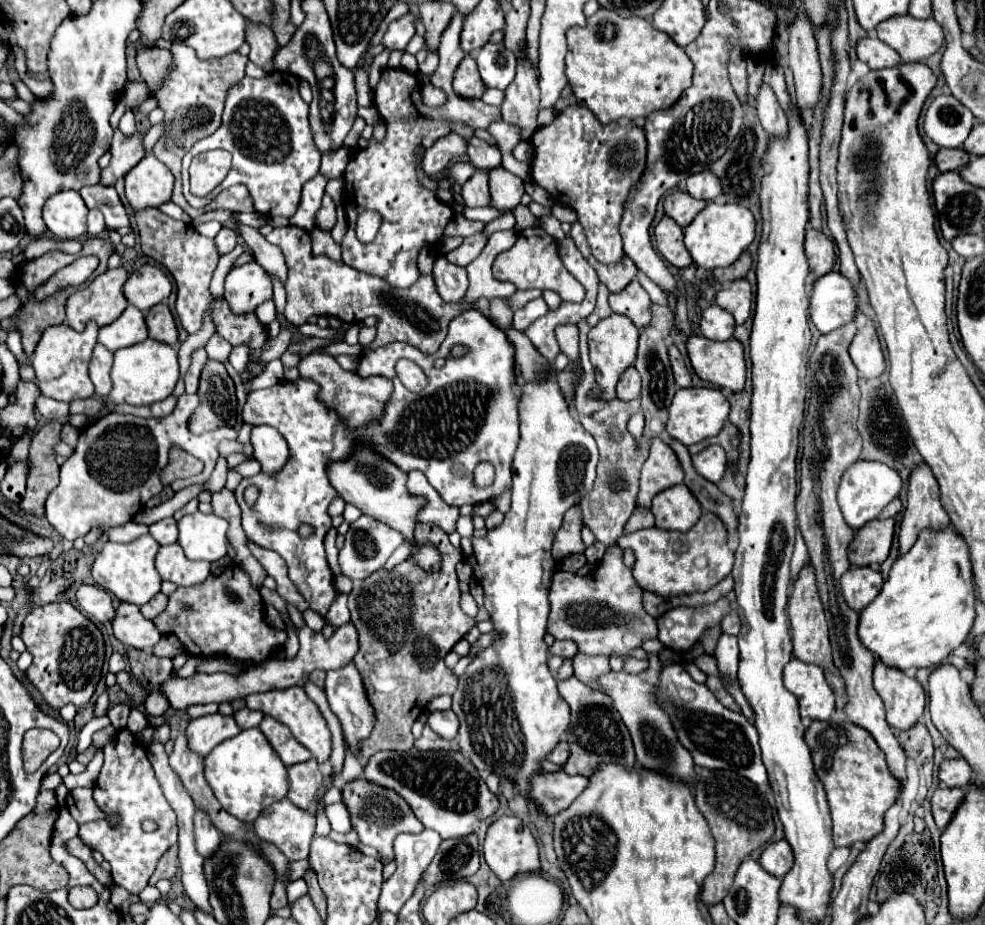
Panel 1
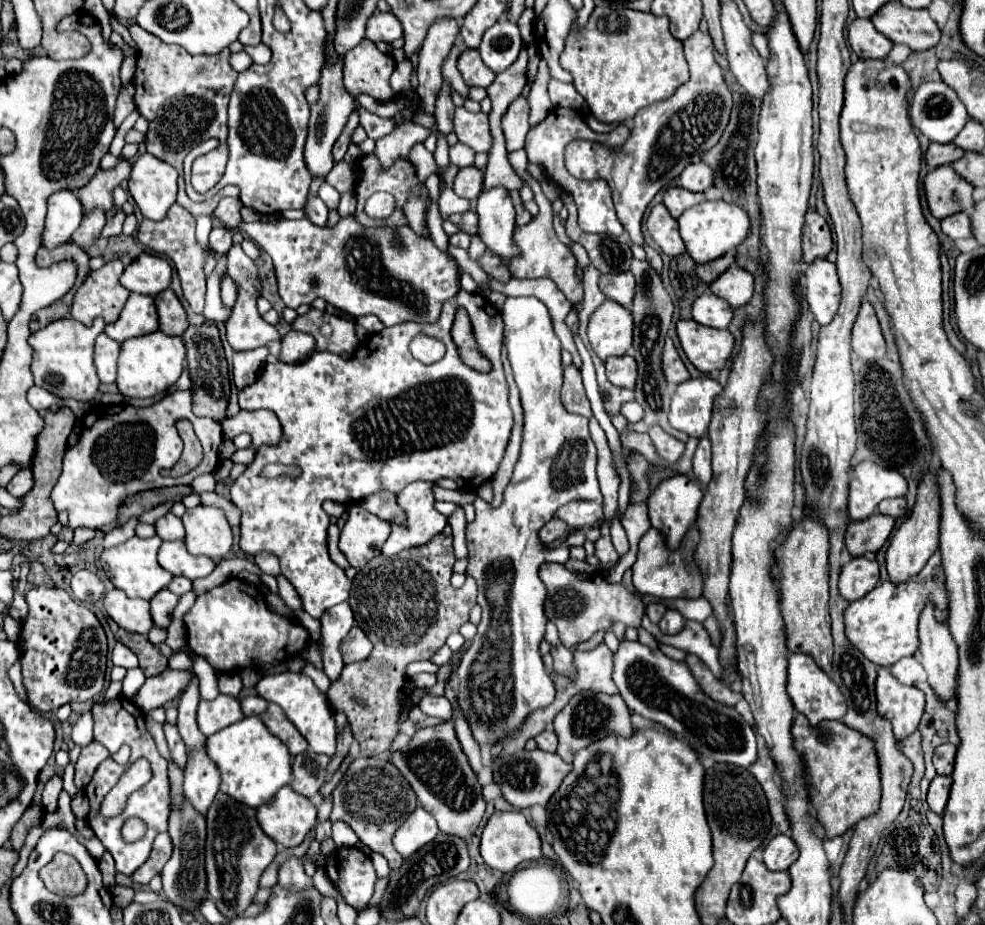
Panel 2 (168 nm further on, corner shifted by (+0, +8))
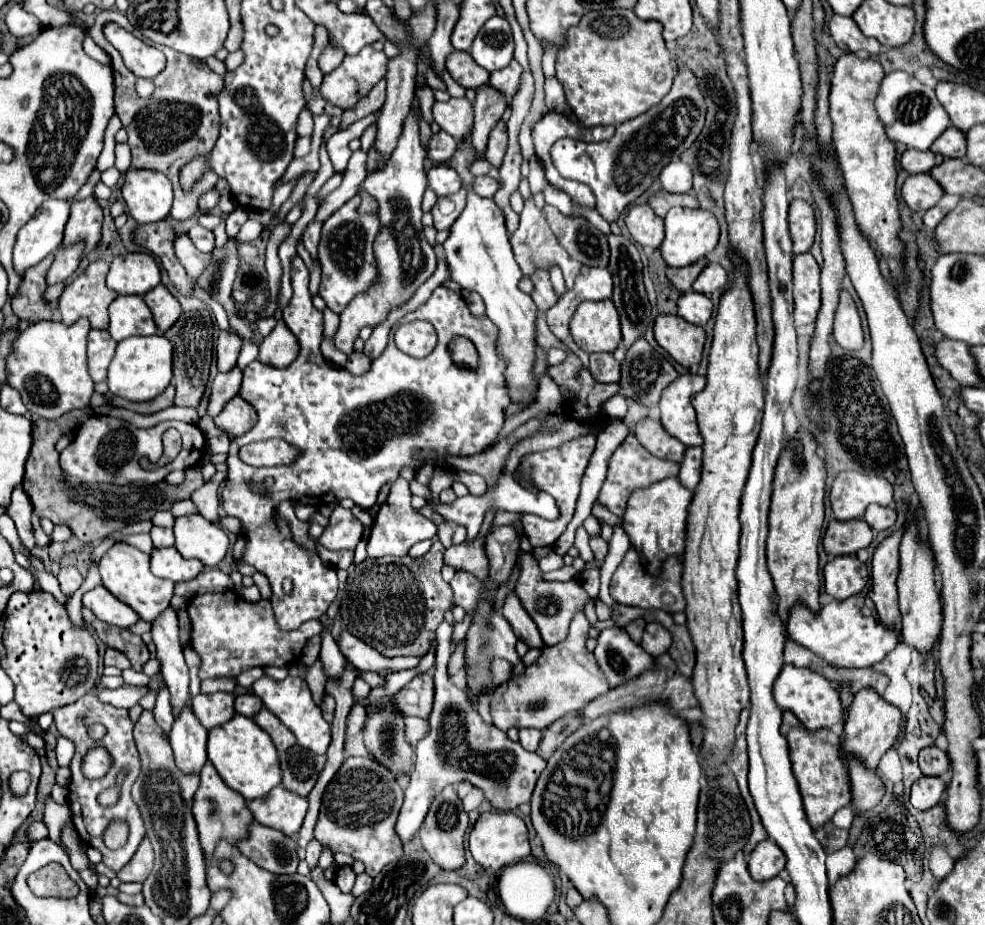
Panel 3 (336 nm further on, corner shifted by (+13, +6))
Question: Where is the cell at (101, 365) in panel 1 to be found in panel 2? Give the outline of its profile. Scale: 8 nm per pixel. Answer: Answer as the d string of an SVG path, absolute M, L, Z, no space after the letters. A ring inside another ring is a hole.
M101 333L95 341L95 367L101 383L115 383L117 377L117 357L121 345L113 341L109 335Z

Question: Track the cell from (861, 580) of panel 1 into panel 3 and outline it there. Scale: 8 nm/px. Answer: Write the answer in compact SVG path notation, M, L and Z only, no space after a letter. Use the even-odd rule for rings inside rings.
M834 557L824 567L824 589L834 599L858 595L868 583L868 569L858 557Z

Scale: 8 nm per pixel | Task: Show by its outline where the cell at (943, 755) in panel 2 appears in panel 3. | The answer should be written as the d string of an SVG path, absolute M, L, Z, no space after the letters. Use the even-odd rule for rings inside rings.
M926 747L920 751L920 769L924 775L946 775L950 769L948 755L938 747Z

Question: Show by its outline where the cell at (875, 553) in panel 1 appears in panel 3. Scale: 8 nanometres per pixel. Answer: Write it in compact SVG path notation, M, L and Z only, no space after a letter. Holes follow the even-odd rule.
M832 519L828 523L822 543L828 557L838 557L838 555L854 555L860 549L866 549L872 543L872 539L874 539L874 531L864 519L856 519L856 521Z

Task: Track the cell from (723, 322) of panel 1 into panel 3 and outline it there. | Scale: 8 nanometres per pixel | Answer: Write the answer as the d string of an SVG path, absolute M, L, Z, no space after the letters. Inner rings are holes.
M696 291L682 293L682 297L678 299L678 315L688 323L702 327L712 317L712 301Z

